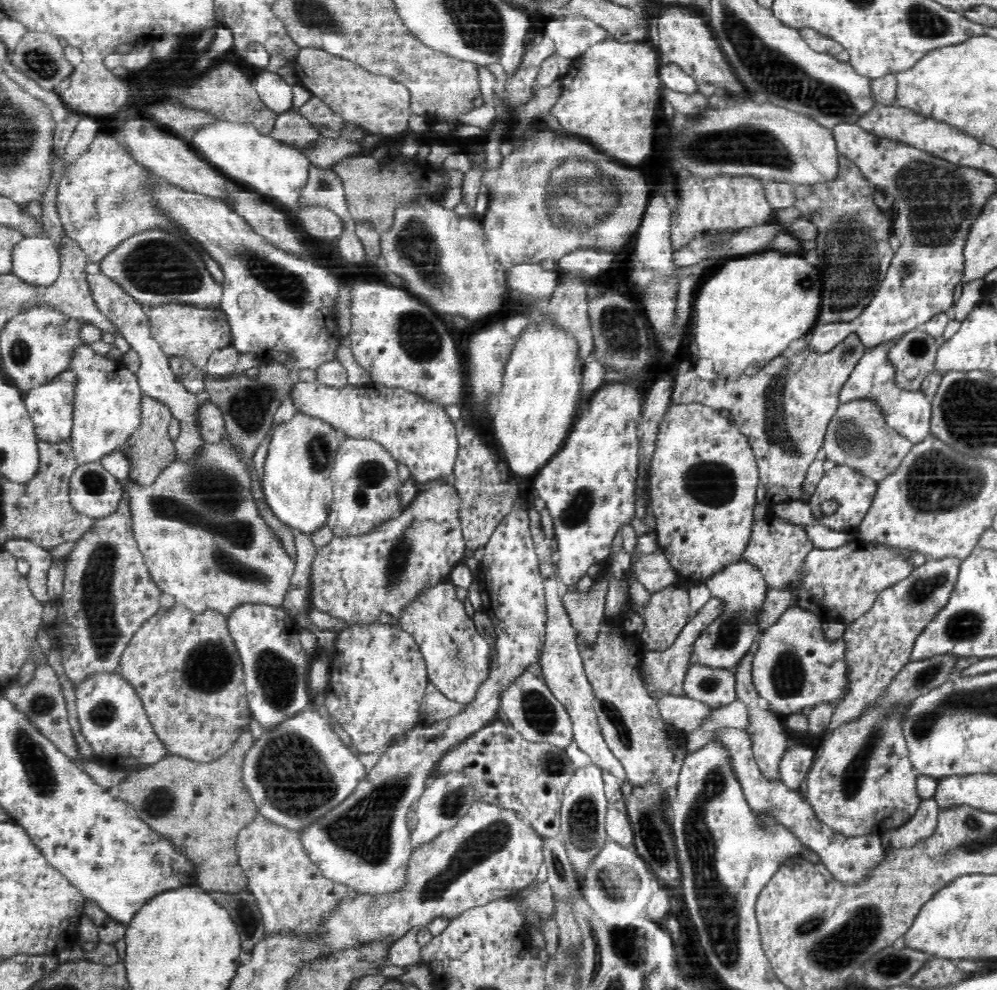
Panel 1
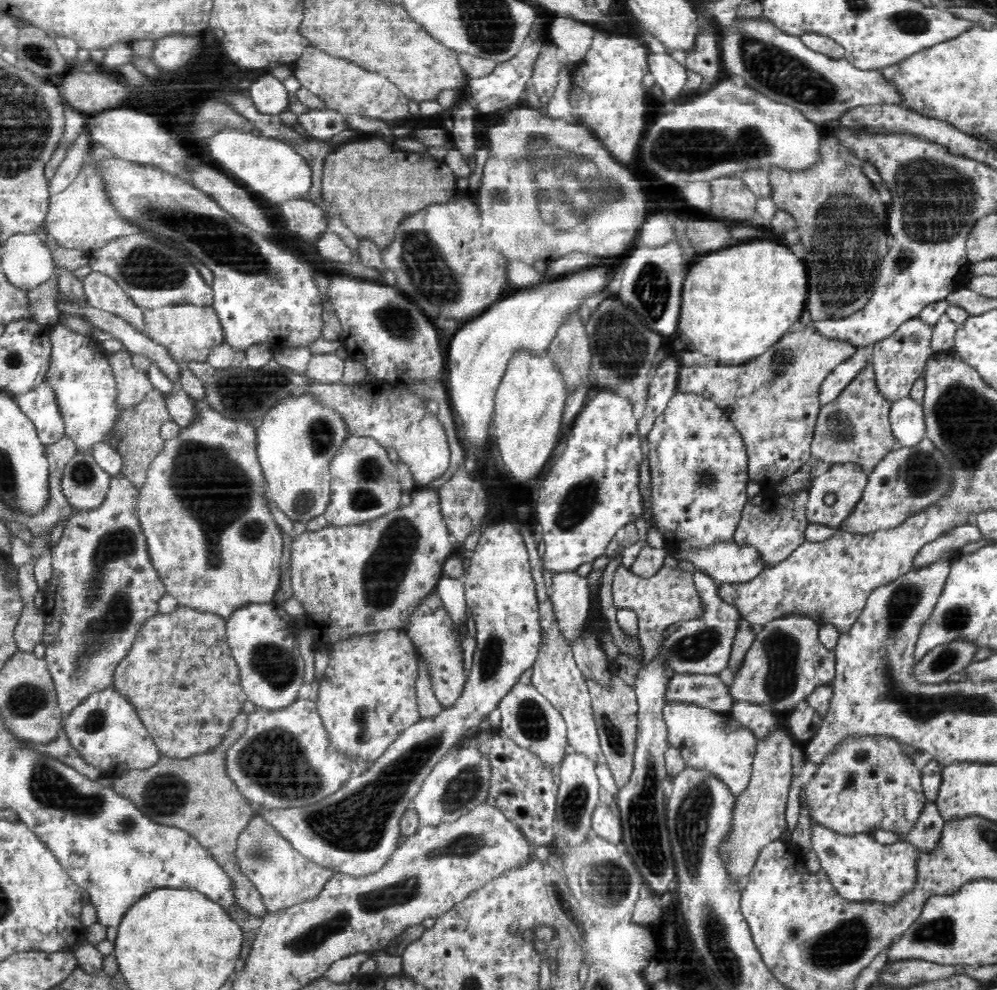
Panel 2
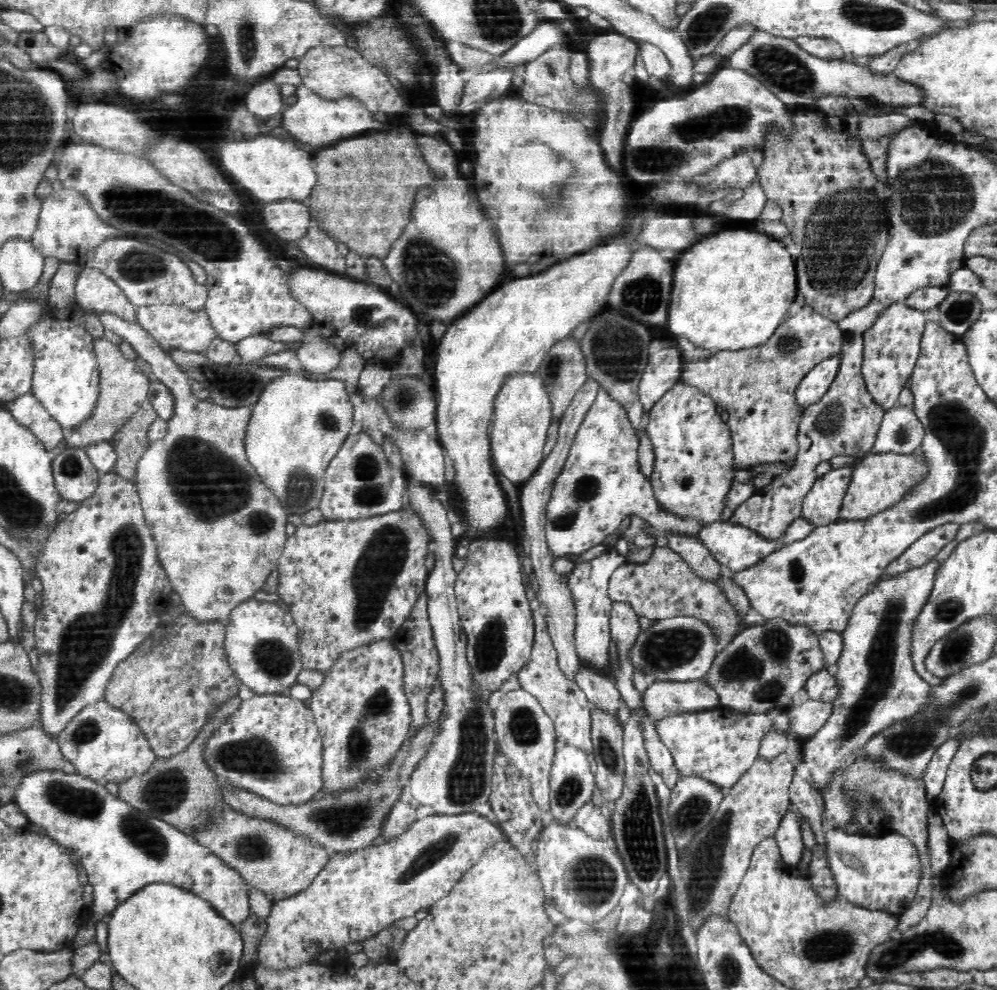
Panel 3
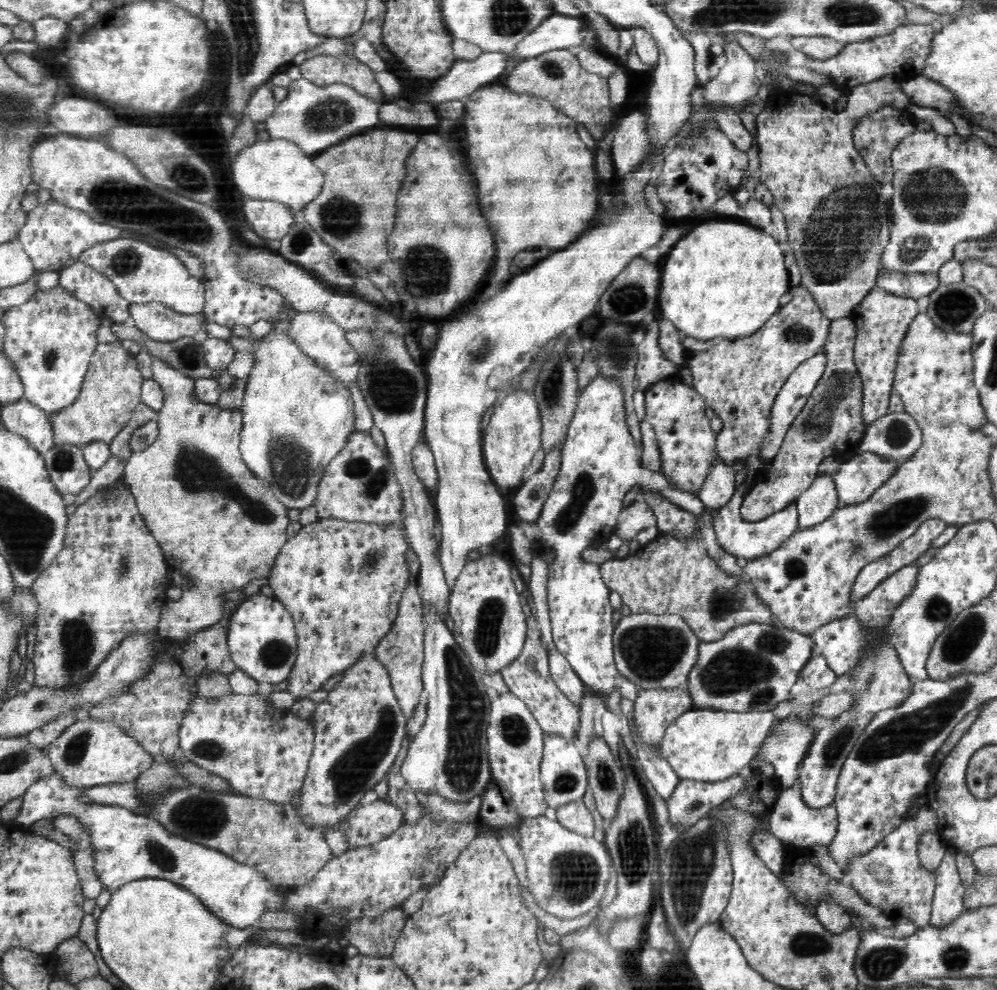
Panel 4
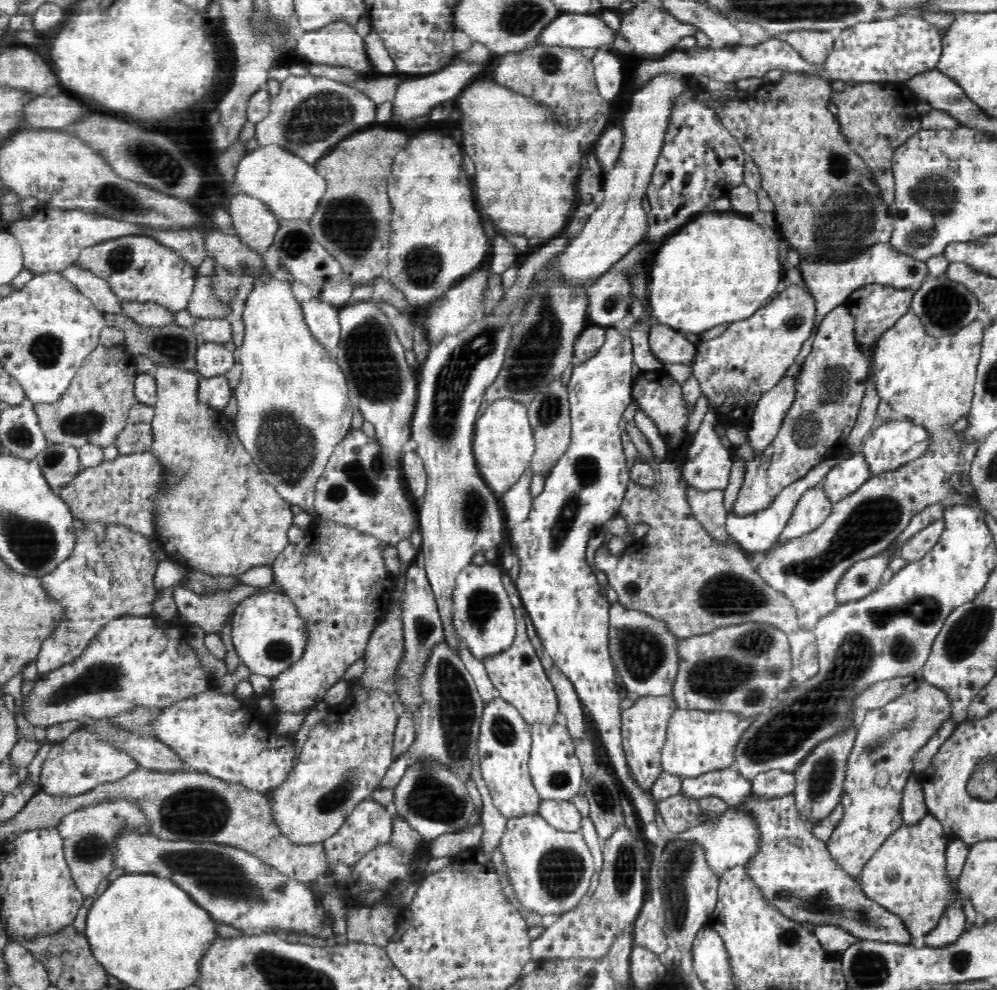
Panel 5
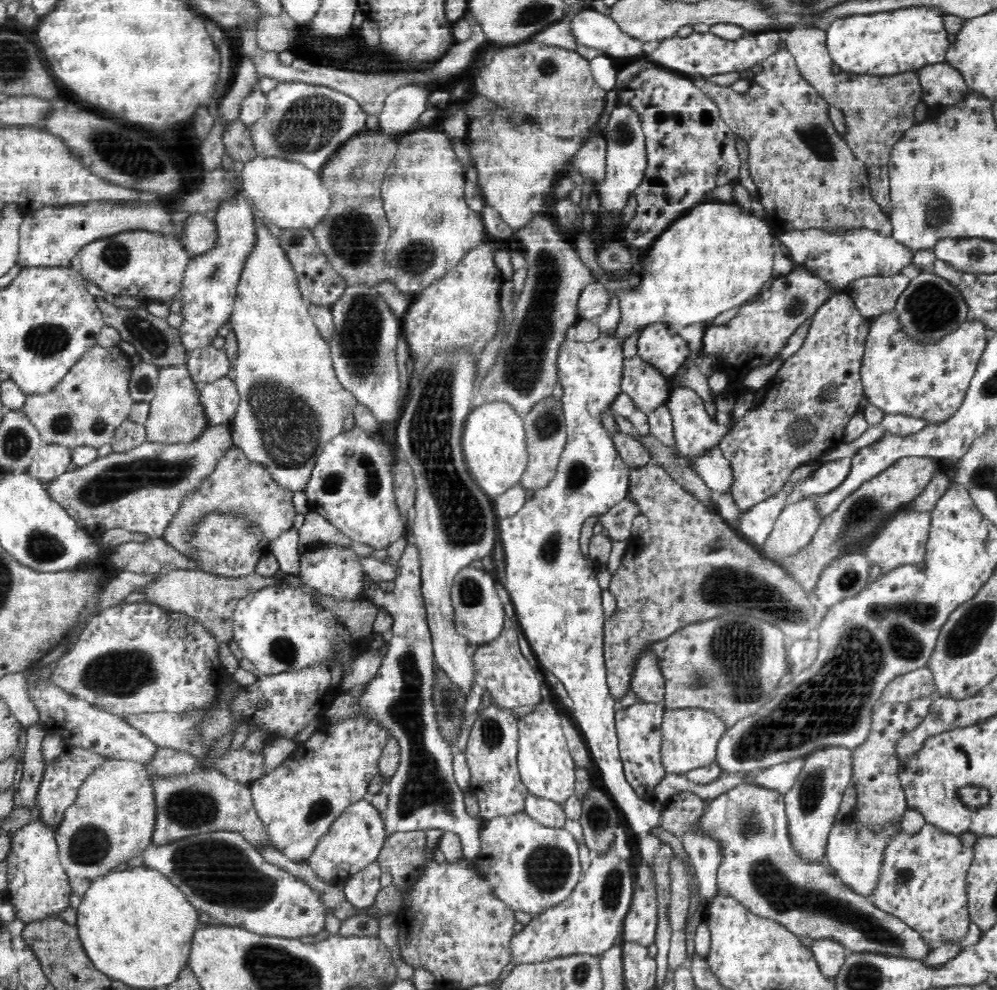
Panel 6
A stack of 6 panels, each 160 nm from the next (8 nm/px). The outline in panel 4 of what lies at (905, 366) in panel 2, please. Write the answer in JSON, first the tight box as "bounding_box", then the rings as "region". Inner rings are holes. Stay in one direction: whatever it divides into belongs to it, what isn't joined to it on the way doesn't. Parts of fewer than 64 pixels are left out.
{"bounding_box":[850,286,919,424],"region":[[[876,286],[850,314],[857,326],[853,357],[863,382],[861,413],[868,424],[889,413],[889,400],[893,394],[893,380],[901,356],[901,346],[910,323],[919,312],[916,300],[896,296]]]}

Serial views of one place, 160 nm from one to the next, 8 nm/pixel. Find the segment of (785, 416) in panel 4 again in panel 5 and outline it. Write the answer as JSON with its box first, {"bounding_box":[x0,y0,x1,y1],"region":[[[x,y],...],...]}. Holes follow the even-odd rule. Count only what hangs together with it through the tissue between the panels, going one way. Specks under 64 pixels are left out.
{"bounding_box":[747,364,803,452],"region":[[[793,364],[780,382],[765,392],[758,402],[750,420],[747,439],[754,452],[764,452],[770,448],[778,434],[782,421],[795,397],[795,384],[803,364]]]}

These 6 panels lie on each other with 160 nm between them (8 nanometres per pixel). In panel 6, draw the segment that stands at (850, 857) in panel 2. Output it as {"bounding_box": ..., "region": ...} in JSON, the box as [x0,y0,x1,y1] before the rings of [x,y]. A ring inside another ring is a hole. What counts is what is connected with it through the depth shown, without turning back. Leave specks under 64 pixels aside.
{"bounding_box":[868,823,974,949],"region":[[[926,823],[916,834],[900,830],[884,850],[878,884],[868,898],[880,910],[901,919],[916,930],[930,949],[954,942],[961,944],[971,921],[966,892],[966,874],[974,849],[960,842],[959,835]]]}

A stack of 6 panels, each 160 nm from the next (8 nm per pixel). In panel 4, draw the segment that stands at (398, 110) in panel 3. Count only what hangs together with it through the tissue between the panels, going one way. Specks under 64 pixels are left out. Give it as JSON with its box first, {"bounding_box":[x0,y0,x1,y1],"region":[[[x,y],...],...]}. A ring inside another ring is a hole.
{"bounding_box":[300,56,386,104],"region":[[[314,56],[300,66],[301,76],[318,86],[342,83],[356,89],[379,104],[386,103],[382,98],[380,85],[375,82],[373,70],[354,56]]]}

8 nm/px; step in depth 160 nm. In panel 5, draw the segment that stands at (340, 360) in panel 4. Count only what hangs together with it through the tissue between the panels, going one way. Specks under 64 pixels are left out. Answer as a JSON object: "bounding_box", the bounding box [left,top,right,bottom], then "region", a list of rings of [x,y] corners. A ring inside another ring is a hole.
{"bounding_box":[301,299,340,352],"region":[[[316,299],[302,302],[301,307],[312,335],[326,350],[332,352],[340,342],[339,308]]]}

